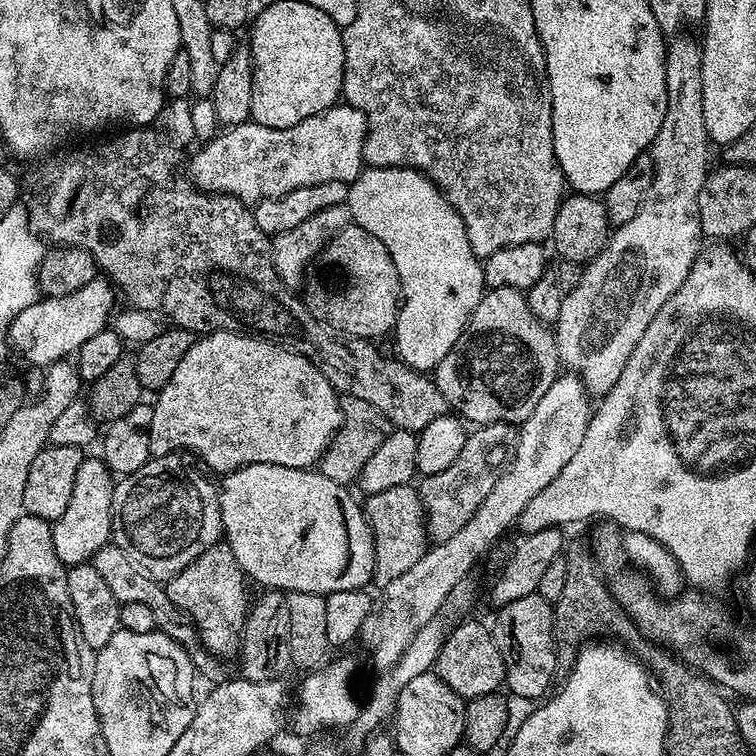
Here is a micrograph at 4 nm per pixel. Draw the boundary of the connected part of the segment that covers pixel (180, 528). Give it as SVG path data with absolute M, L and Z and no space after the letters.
M172 452L169 456L158 456L148 460L146 466L142 466L142 470L134 470L134 474L119 477L112 489L112 540L143 572L149 572L161 582L167 582L172 579L175 573L186 570L186 566L190 566L194 562L194 558L198 558L203 552L210 550L210 546L214 546L222 536L220 498L217 485L211 484L198 469L192 468L192 463L194 463L194 460L191 455L181 454L180 452Z

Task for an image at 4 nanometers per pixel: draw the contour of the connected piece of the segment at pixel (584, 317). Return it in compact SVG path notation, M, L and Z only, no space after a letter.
M676 34L667 41L664 69L668 101L666 118L662 118L662 126L650 149L652 165L656 168L650 194L646 194L642 210L638 210L638 214L634 214L630 222L619 225L609 235L608 245L583 269L578 286L563 297L561 316L554 325L561 365L569 373L579 376L584 387L596 398L604 397L612 389L614 382L622 378L622 370L626 370L626 362L630 354L634 354L634 346L638 346L642 334L646 334L646 326L650 326L654 314L662 310L666 298L670 298L670 294L674 294L678 286L682 286L702 251L698 190L702 190L702 182L710 171L710 163L708 164L710 141L706 130L706 118L702 114L700 49L701 45L697 41L695 44L688 34Z

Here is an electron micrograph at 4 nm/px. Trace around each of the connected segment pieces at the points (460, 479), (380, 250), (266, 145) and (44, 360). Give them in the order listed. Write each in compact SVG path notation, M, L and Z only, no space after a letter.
M481 424L473 427L466 438L466 446L462 446L454 463L447 470L430 474L419 481L418 491L424 507L424 519L428 521L428 535L433 541L448 540L458 534L458 530L462 530L470 518L474 518L478 506L482 506L490 490L494 490L496 480L510 459L513 444L513 425Z
M351 223L316 257L310 274L304 277L302 299L314 319L345 337L375 341L376 336L384 336L387 332L389 335L396 327L396 315L399 314L402 303L400 279L394 258L390 258L390 250L386 250L386 246L382 246L382 242L374 238L374 234Z
M337 102L331 108L322 110L318 114L314 114L310 118L306 118L302 122L298 122L294 126L286 126L285 128L271 128L270 126L262 126L255 122L247 124L235 124L232 128L224 128L219 134L212 137L203 145L201 152L196 152L192 156L192 172L190 171L190 179L202 192L221 192L227 196L233 196L244 201L249 206L254 206L260 200L269 200L270 198L278 198L282 194L290 194L290 190L298 190L302 186L318 186L318 182L342 182L346 185L352 185L359 178L361 172L364 171L366 165L364 163L364 143L366 142L366 134L368 133L368 120L362 114L362 110L353 108L347 102Z
M107 279L91 280L82 290L65 296L38 298L8 327L8 342L11 351L17 352L24 360L32 364L47 366L58 360L71 357L86 342L86 338L94 338L104 328L109 327L113 315L117 293Z

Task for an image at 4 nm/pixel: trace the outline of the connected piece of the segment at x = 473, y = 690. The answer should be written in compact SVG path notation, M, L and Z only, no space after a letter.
M476 620L458 624L449 631L446 642L438 654L434 665L436 675L465 701L478 698L482 694L500 692L505 687L504 663L502 654L498 654L496 638L491 627L487 623L479 624Z

